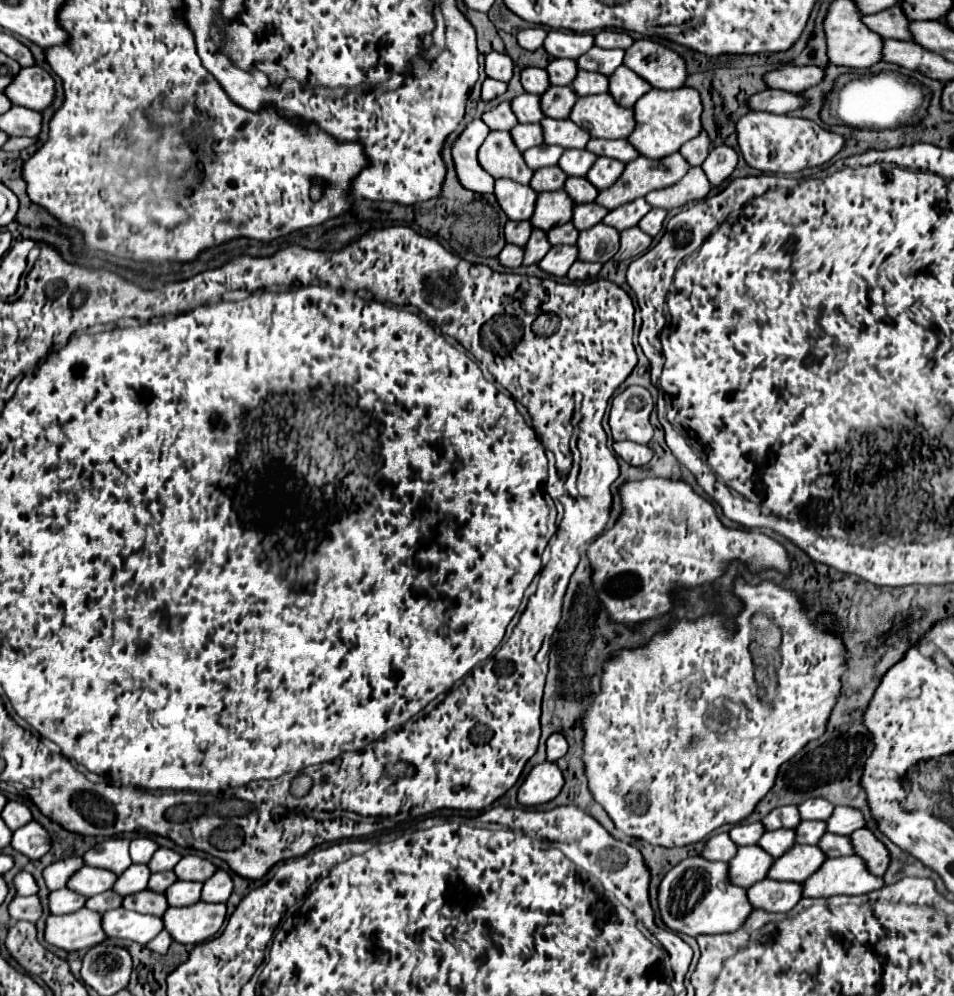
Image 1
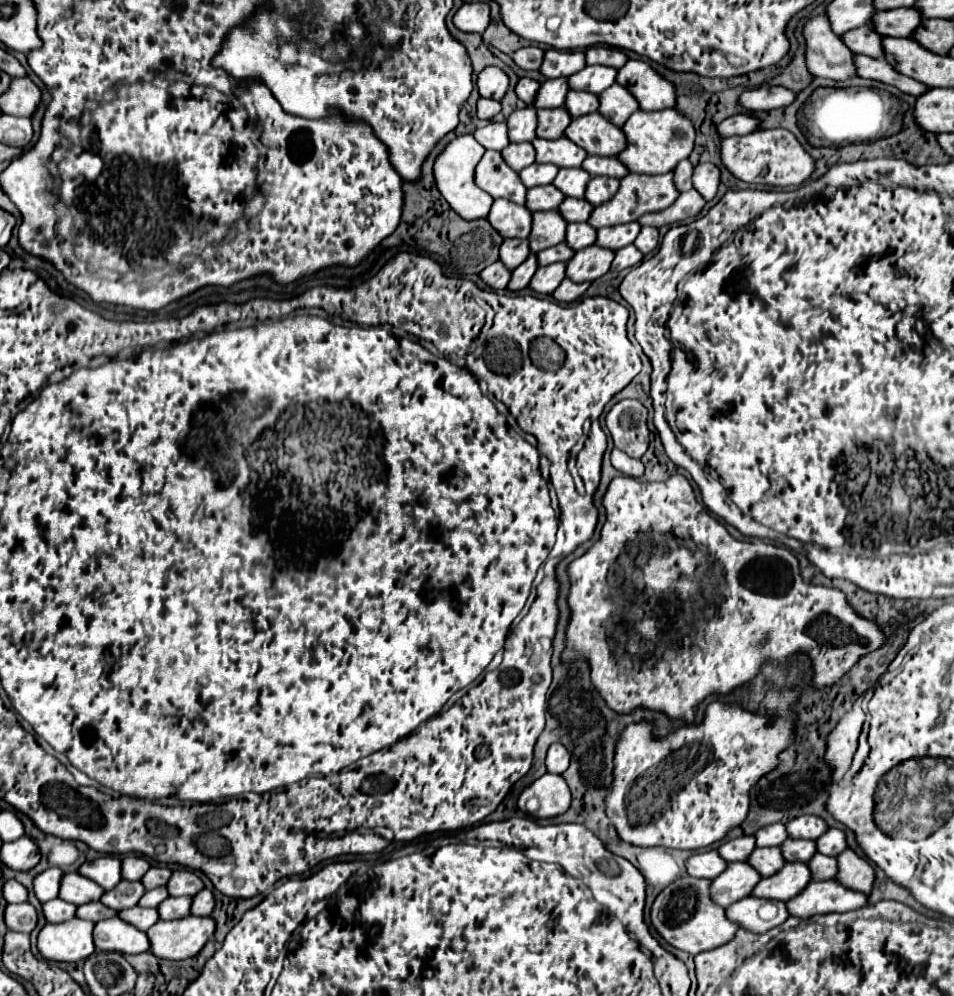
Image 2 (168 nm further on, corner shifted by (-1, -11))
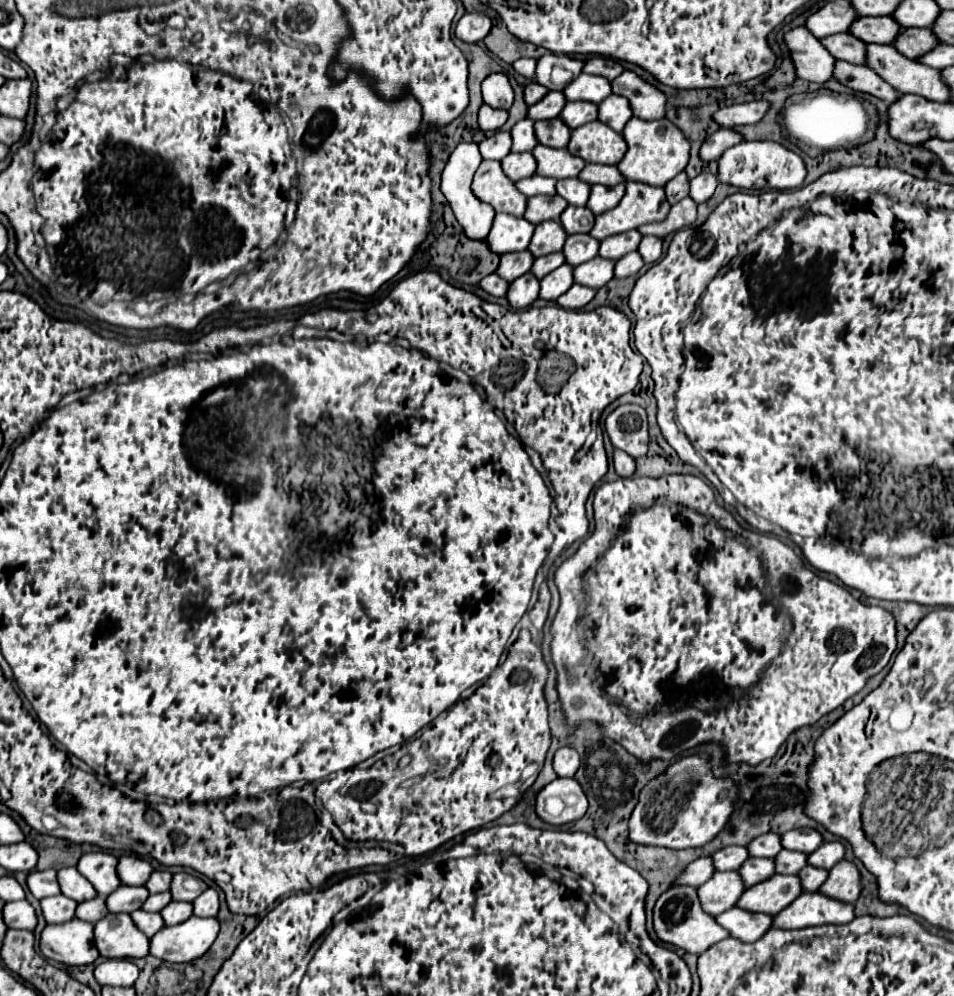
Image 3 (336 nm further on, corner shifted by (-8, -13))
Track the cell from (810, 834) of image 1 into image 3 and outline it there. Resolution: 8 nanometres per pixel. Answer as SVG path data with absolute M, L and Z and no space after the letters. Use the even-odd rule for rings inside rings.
M781 849L775 857L775 873L781 875L797 875L807 865L807 855L799 851Z

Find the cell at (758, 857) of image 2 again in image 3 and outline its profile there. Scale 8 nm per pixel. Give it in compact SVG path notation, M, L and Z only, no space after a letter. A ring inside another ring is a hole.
M749 857L739 867L739 877L743 879L745 887L753 887L753 885L769 879L771 875L775 875L773 859L755 859L755 857Z

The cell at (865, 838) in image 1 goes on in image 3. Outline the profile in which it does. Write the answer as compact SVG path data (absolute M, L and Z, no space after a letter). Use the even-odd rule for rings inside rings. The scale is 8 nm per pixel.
M839 861L831 871L827 881L819 887L823 895L831 895L831 899L843 899L845 903L855 903L861 887L859 887L859 871L851 861Z

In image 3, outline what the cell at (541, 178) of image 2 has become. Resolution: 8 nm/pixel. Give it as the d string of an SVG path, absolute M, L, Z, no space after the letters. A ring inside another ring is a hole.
M531 175L527 179L521 179L515 183L515 187L525 195L525 197L533 197L533 195L555 195L555 179L547 179L541 175Z

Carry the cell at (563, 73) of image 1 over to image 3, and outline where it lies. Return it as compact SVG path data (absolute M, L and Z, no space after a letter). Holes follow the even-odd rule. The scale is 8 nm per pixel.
M549 91L539 103L531 105L527 111L527 117L533 121L541 121L541 119L553 119L559 117L561 109L565 105L565 97L561 91Z

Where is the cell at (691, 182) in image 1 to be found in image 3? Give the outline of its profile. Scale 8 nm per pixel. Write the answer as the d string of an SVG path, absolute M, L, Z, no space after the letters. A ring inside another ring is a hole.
M687 197L671 207L671 215L667 215L667 219L663 219L663 223L647 223L647 227L639 227L639 233L655 235L655 237L663 239L669 233L675 233L675 231L683 229L685 225L695 223L695 219L697 219L697 203L691 197Z

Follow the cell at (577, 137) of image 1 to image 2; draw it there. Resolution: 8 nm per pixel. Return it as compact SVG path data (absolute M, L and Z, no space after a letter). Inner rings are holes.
M536 137L532 145L536 149L536 163L554 163L558 167L580 167L588 155L576 143L568 141L568 137L552 141Z

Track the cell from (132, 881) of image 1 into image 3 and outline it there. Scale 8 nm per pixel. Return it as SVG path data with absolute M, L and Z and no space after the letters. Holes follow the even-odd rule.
M121 885L107 897L107 909L111 913L131 913L141 909L141 903L149 897L147 887L129 887Z

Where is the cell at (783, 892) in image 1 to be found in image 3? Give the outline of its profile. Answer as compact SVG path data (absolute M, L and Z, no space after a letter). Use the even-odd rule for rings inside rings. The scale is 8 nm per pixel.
M727 909L725 913L717 915L715 921L729 931L731 937L743 941L743 943L753 943L759 937L763 937L767 933L767 929L771 929L771 915L765 913L751 913L751 911L743 911L743 909Z

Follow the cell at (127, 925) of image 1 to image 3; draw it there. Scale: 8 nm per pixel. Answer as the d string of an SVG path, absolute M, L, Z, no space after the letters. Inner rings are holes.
M107 913L95 925L95 945L103 957L137 959L149 953L149 937L143 935L127 913Z

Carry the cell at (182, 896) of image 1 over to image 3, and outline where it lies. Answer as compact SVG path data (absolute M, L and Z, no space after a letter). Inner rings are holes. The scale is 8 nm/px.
M171 901L161 911L161 917L163 917L165 925L179 925L185 919L189 919L191 915L193 915L193 905L191 903L179 903L179 901Z

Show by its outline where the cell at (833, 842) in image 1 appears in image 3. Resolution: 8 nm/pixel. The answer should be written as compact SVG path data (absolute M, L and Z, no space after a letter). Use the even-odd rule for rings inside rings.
M813 865L803 867L803 871L799 871L803 891L817 891L823 885L823 881L827 879L827 875L829 873L825 869L819 869L819 867L813 867Z

